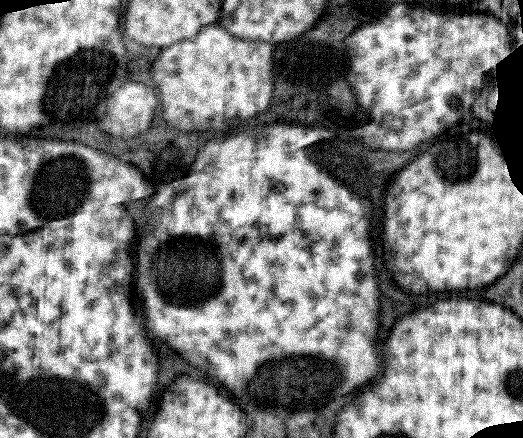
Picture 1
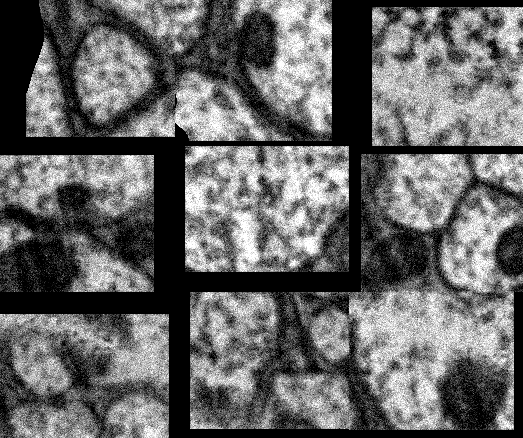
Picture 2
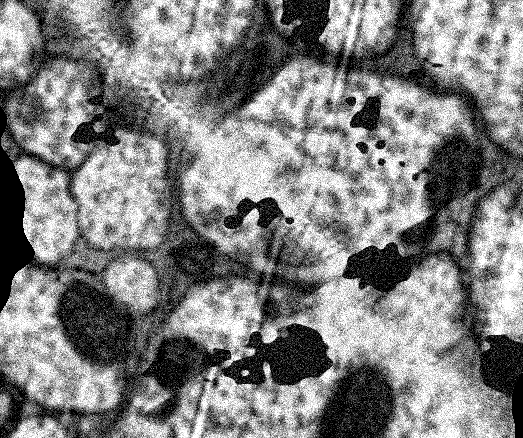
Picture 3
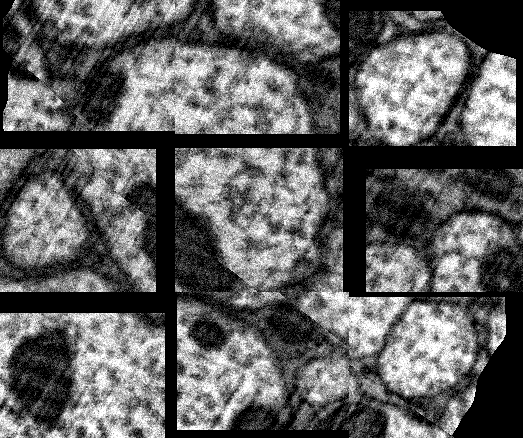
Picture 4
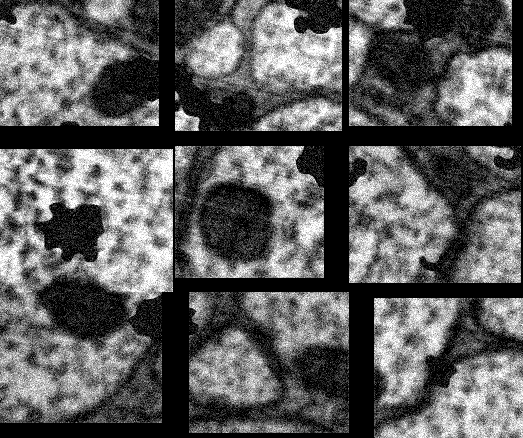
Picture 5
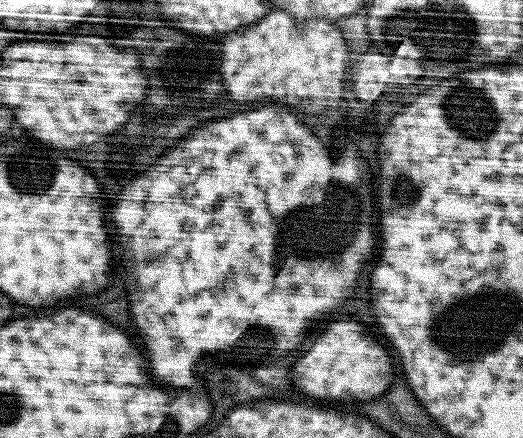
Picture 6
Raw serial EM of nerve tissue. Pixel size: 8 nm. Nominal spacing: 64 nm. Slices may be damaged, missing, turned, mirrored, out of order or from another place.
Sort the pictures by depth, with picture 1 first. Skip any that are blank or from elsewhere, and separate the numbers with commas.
1, 3, 5, 6, 4, 2

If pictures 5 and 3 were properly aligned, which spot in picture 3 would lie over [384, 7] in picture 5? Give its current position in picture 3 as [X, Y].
[83, 113]

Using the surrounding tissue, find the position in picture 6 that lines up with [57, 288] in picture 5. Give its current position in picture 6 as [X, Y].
[517, 301]

